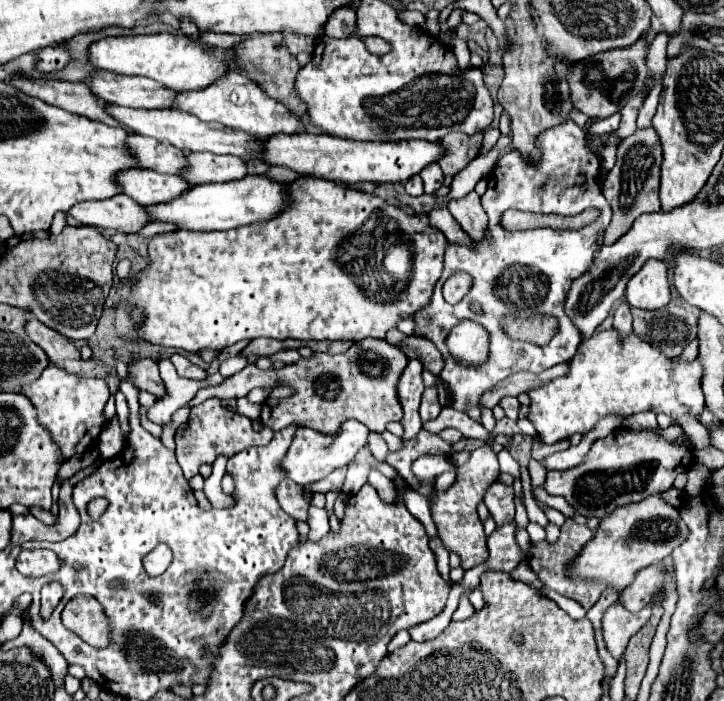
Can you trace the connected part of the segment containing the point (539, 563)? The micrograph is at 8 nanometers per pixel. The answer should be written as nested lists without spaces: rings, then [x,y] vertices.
[[[566,518],[560,528],[560,538],[554,544],[546,540],[530,544],[528,548],[528,566],[538,574],[546,588],[552,588],[564,596],[574,592],[572,580],[566,576],[566,566],[580,554],[580,548],[592,540],[594,530],[588,526],[576,524],[572,518]]]

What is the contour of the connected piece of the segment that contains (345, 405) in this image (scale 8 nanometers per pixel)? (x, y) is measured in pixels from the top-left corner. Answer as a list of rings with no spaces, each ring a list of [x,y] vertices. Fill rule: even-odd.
[[[364,338],[354,342],[344,354],[312,354],[310,358],[302,358],[296,364],[284,366],[282,370],[260,370],[258,366],[248,364],[242,372],[224,380],[220,386],[198,390],[186,406],[194,408],[212,396],[238,399],[245,397],[249,388],[286,382],[286,386],[294,388],[296,394],[286,400],[278,400],[276,406],[262,406],[260,420],[274,432],[296,424],[322,434],[334,434],[342,422],[350,418],[364,422],[372,432],[384,432],[388,422],[402,420],[402,406],[396,398],[396,384],[406,364],[408,358],[400,348],[388,344],[386,340]]]

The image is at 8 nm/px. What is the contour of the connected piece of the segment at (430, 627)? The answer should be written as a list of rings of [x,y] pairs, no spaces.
[[[446,608],[442,614],[438,614],[436,618],[424,622],[424,624],[418,624],[416,628],[410,628],[408,634],[414,642],[426,642],[426,640],[434,640],[448,624],[450,624],[450,618],[454,614],[456,608]]]

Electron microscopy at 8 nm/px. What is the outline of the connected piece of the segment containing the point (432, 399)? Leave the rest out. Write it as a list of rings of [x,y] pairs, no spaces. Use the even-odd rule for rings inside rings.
[[[426,388],[422,394],[422,404],[420,404],[420,416],[424,422],[434,420],[440,414],[440,404],[438,404],[438,392],[436,388]]]

